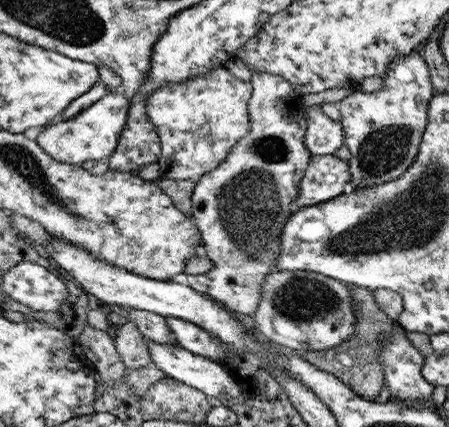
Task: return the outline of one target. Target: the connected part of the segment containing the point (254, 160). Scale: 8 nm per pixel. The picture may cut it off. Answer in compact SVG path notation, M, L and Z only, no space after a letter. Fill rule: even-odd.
M252 73L250 84L253 86L253 93L249 101L250 132L231 148L230 155L226 157L222 164L219 164L217 169L206 173L195 181L196 184L192 194L193 217L196 218L198 229L201 230L203 244L205 244L203 251L213 262L214 266L205 274L187 277L189 286L193 290L197 290L199 294L218 302L231 313L245 316L253 316L257 312L258 306L262 301L262 283L266 281L267 275L279 270L277 263L282 229L285 227L287 220L293 215L295 210L294 203L301 191L302 177L305 175L306 169L314 156L305 142L306 128L309 127L309 122L305 118L305 113L303 113L303 101L301 100L303 95L291 85L291 82L287 82L285 78L277 77L277 75L271 73Z

